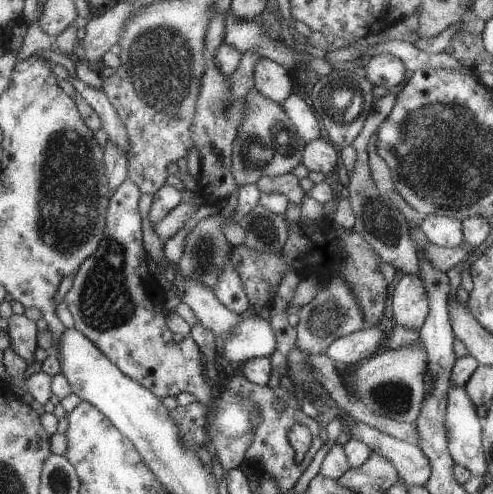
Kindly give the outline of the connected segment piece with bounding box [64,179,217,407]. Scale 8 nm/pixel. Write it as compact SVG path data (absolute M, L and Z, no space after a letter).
M129 179L116 188L107 209L104 237L94 254L86 258L78 268L74 285L66 293L64 301L74 317L76 330L88 338L128 378L149 389L160 399L177 397L182 392L188 392L202 405L214 406L217 395L214 387L210 387L206 382L208 378L205 375L203 353L191 335L184 337L182 342L174 342L173 333L166 324L166 314L173 300L148 268L149 256L142 240L142 216L139 210L141 195L138 186Z

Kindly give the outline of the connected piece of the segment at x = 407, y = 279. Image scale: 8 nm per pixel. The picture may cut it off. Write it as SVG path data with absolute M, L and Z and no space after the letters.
M404 274L396 284L394 321L404 328L420 331L429 314L429 297L419 276Z

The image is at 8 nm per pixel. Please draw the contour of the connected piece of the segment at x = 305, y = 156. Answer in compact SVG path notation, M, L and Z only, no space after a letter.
M323 138L308 142L302 154L302 163L308 171L327 173L337 171L341 165L340 152Z

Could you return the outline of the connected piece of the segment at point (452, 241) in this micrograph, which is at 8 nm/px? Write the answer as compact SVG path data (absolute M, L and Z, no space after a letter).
M427 215L419 227L428 241L440 247L453 248L465 243L463 222L439 215Z

